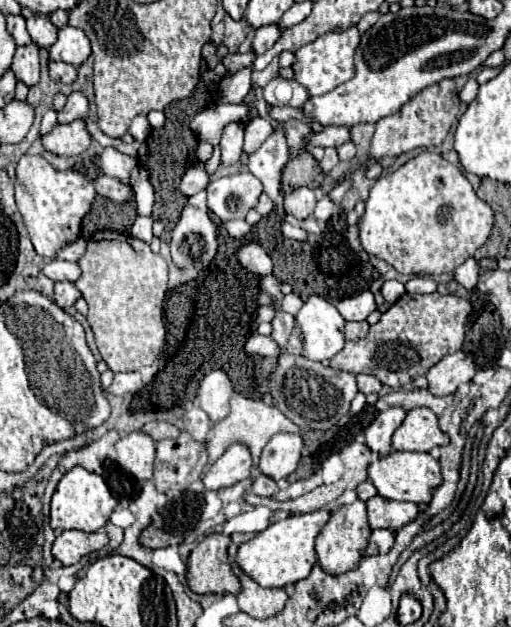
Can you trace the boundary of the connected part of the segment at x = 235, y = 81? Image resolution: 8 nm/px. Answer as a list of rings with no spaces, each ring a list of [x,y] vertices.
[[[247,66],[247,70],[239,70],[233,76],[221,78],[221,90],[219,96],[227,104],[241,104],[251,88],[251,70],[253,66]]]

